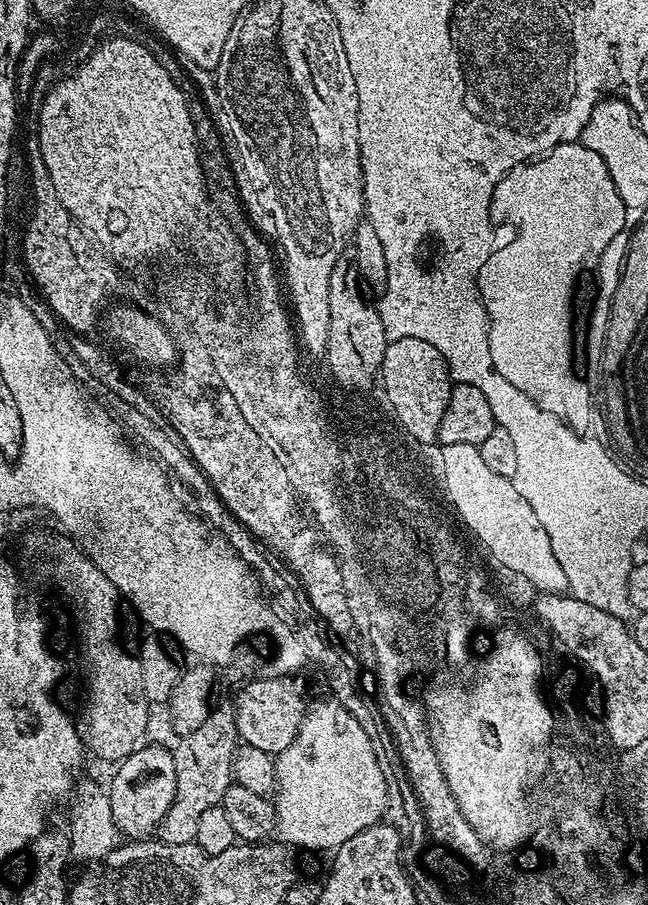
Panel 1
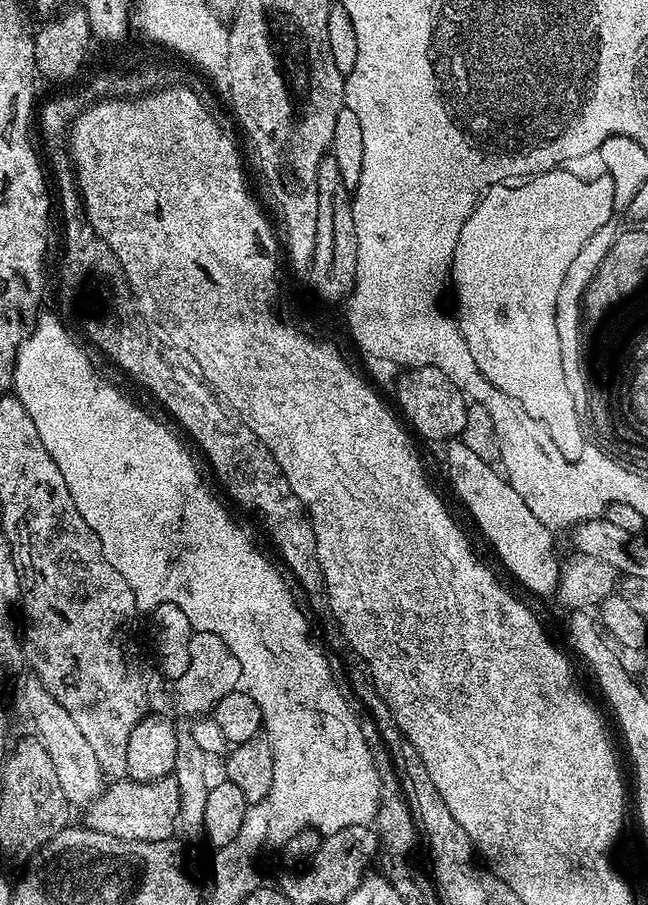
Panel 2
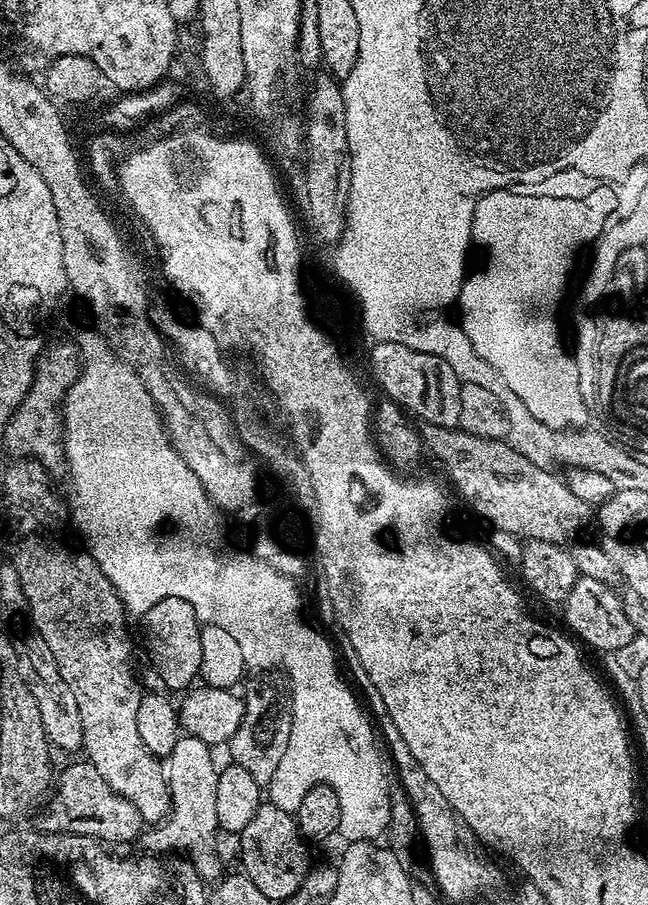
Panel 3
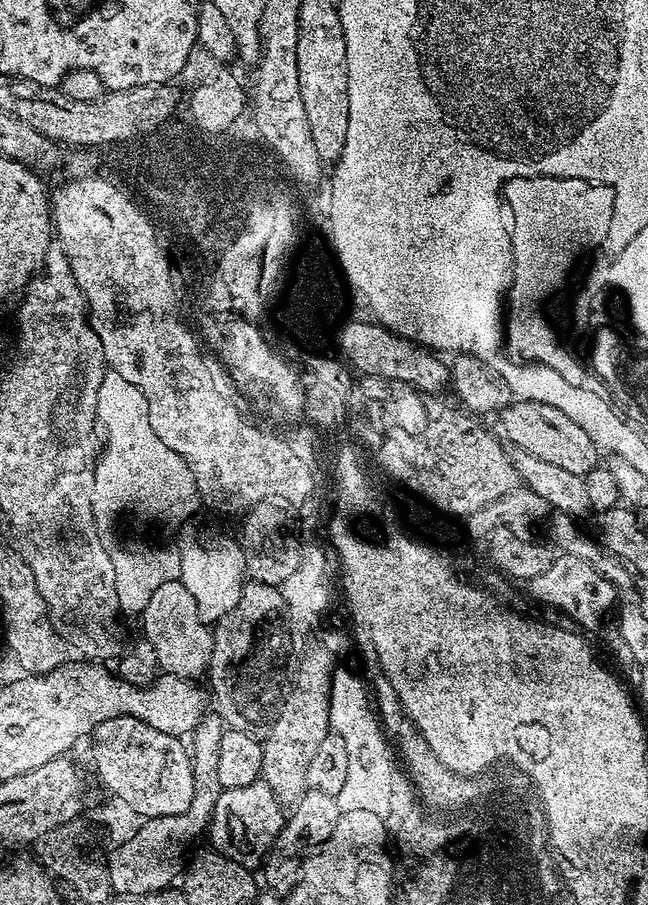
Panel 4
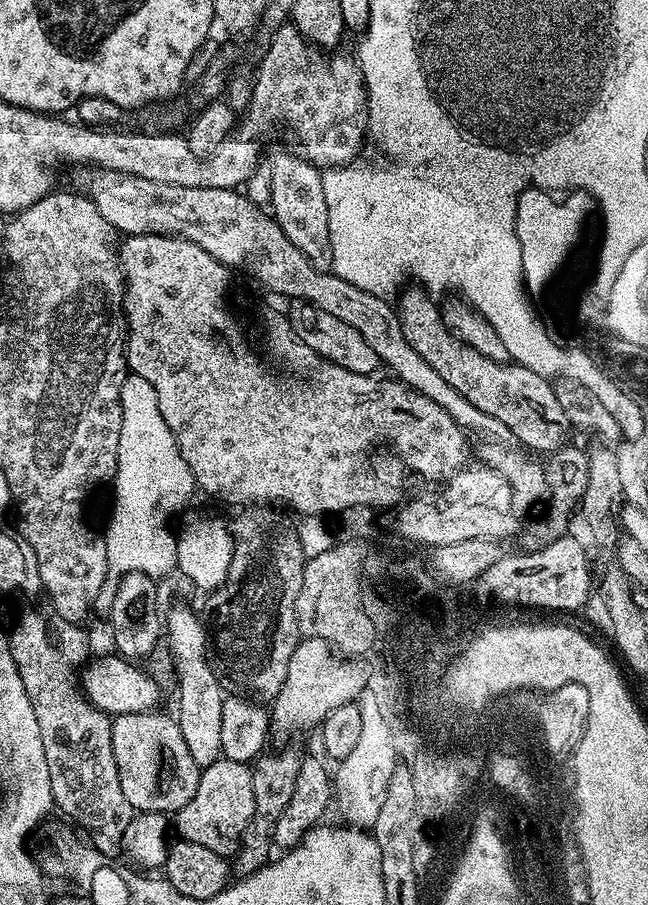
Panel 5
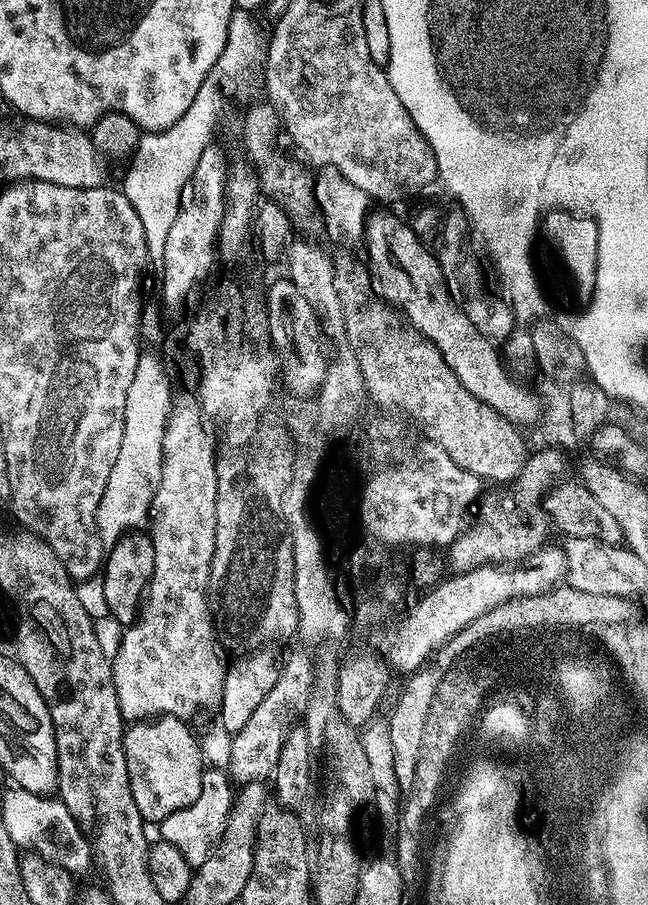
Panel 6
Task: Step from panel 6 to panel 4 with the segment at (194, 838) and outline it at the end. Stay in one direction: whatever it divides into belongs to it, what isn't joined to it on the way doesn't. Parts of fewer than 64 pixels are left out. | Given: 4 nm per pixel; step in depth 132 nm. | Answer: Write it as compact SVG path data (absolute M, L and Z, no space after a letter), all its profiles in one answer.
M259 778L249 785L234 786L221 791L220 797L214 802L212 816L208 819L206 836L207 839L212 839L211 847L215 851L226 858L234 858L234 862L238 862L243 868L256 870L263 865L273 842L276 841L276 835L283 830L285 819L285 805L280 804L278 798L274 798L274 790L270 790L266 781Z

